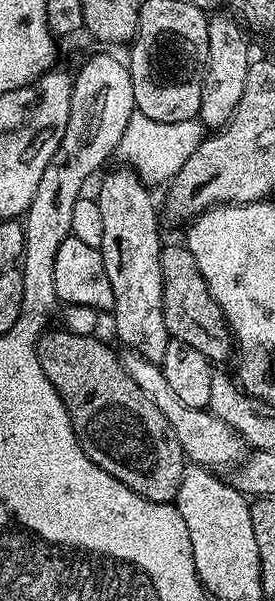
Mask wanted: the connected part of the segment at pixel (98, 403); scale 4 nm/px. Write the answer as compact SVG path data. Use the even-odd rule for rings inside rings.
M56 329L41 333L36 342L38 363L42 363L42 371L46 371L46 379L58 391L66 411L70 415L70 423L74 427L74 435L86 451L86 455L102 471L114 475L118 483L130 487L138 495L151 501L165 503L175 502L178 487L182 483L182 475L186 468L186 458L166 415L150 403L150 399L142 391L139 381L130 379L124 370L124 362L108 345L103 345L96 337L83 337L80 333L67 333L64 329Z

